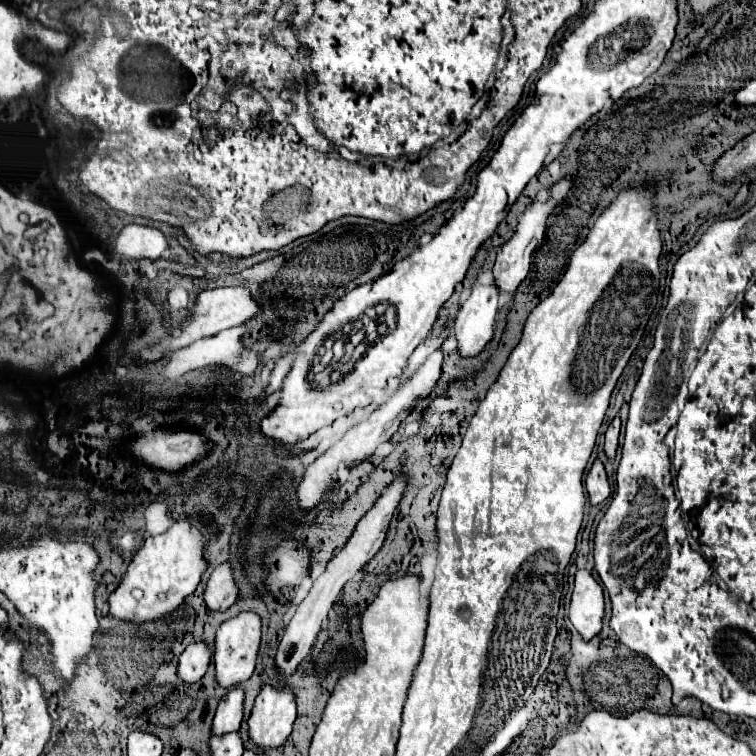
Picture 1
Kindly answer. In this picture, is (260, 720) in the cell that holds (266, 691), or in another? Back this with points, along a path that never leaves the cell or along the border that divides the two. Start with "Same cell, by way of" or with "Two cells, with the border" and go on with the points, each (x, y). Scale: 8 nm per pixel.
Same cell, by way of (265, 716)

